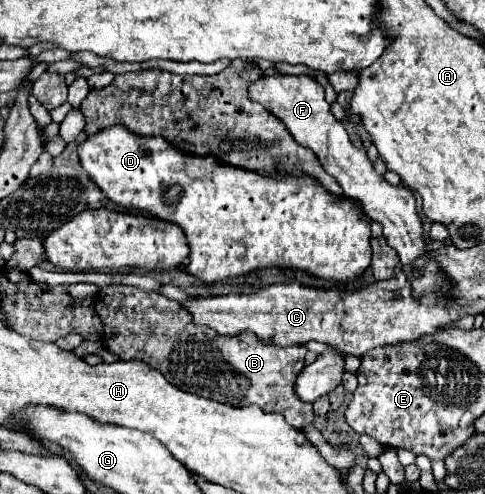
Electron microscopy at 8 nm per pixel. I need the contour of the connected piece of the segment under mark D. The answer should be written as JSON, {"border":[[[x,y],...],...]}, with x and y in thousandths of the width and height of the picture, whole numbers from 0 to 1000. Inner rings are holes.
{"border":[[[247,253],[186,273],[165,289],[161,314],[169,338],[227,407],[260,423],[305,427],[379,464],[392,496],[384,553],[425,577],[462,573],[544,540],[610,545],[668,569],[726,573],[738,569],[763,536],[763,451],[751,443],[742,419],[726,403],[676,395],[652,362],[528,354],[507,342],[458,334],[437,318],[371,310],[334,277],[285,277]]]}

